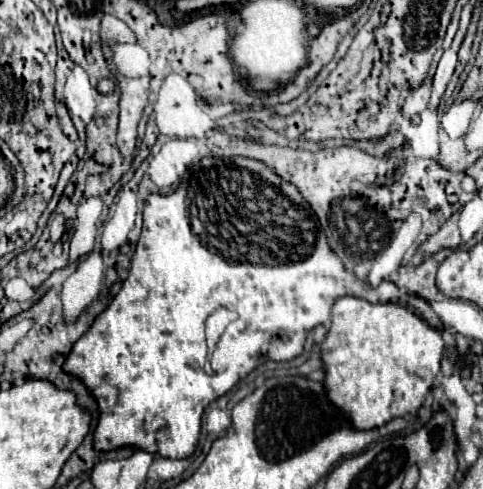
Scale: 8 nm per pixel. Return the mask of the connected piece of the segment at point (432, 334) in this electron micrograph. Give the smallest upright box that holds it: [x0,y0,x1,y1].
[319,297,443,429]

